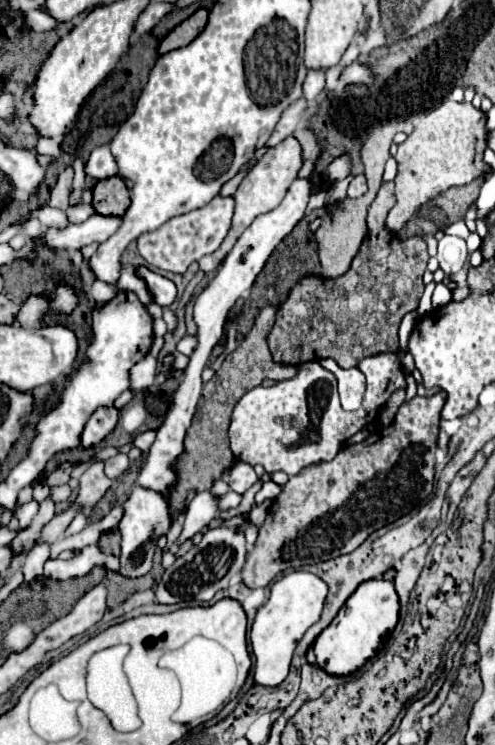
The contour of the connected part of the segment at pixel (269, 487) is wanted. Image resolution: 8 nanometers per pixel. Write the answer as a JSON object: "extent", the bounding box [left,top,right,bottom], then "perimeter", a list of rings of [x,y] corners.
{"extent":[255,480,282,505],"perimeter":[[[272,480],[267,481],[263,484],[260,491],[255,495],[255,503],[260,505],[266,499],[275,499],[280,492],[282,487],[274,483]]]}

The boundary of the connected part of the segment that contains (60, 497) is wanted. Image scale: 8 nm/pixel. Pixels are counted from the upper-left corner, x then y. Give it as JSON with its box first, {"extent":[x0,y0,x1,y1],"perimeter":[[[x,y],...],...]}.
{"extent":[51,485,71,503],"perimeter":[[[59,485],[59,487],[51,487],[51,499],[55,503],[65,503],[71,495],[71,487],[69,485]]]}

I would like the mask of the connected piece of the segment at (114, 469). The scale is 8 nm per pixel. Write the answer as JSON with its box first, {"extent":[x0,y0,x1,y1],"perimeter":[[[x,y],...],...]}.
{"extent":[105,455,129,479],"perimeter":[[[115,455],[115,457],[111,457],[111,459],[105,461],[105,475],[107,475],[109,479],[115,479],[115,477],[119,477],[127,467],[129,467],[129,457],[127,457],[127,455]]]}

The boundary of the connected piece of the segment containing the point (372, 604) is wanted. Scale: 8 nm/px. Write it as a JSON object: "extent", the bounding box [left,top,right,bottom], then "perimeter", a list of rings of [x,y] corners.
{"extent":[315,577,399,675],"perimeter":[[[383,577],[361,583],[355,593],[339,609],[337,617],[319,633],[315,639],[315,657],[317,665],[323,667],[329,675],[349,675],[359,669],[367,659],[371,659],[385,635],[395,629],[399,619],[399,597],[391,581]]]}

